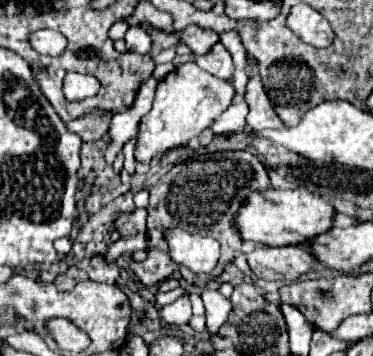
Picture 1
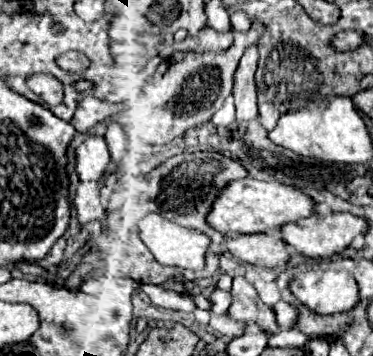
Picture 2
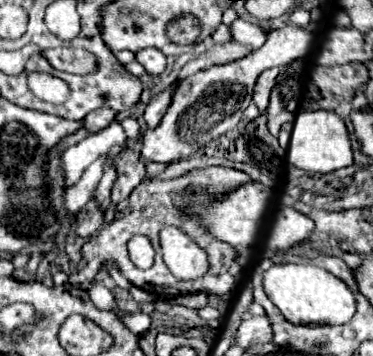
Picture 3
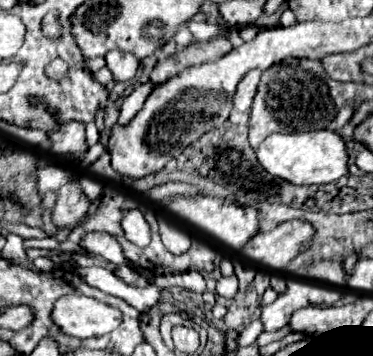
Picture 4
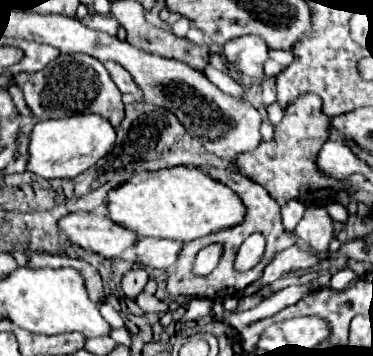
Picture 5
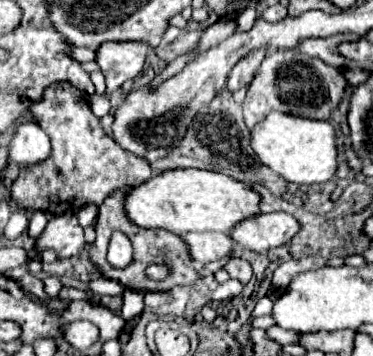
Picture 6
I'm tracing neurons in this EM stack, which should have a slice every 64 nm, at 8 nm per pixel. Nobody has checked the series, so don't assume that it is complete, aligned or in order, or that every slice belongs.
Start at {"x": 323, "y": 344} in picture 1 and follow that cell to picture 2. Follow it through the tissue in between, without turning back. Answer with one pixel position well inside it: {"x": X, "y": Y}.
{"x": 318, "y": 349}

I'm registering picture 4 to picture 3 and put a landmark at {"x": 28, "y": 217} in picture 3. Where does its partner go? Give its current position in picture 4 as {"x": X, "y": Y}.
{"x": 15, "y": 200}

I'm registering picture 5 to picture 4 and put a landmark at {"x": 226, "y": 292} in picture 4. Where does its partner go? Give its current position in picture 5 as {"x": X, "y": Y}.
{"x": 152, "y": 309}

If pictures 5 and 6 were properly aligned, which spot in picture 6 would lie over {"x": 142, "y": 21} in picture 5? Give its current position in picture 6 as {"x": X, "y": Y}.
{"x": 221, "y": 11}

